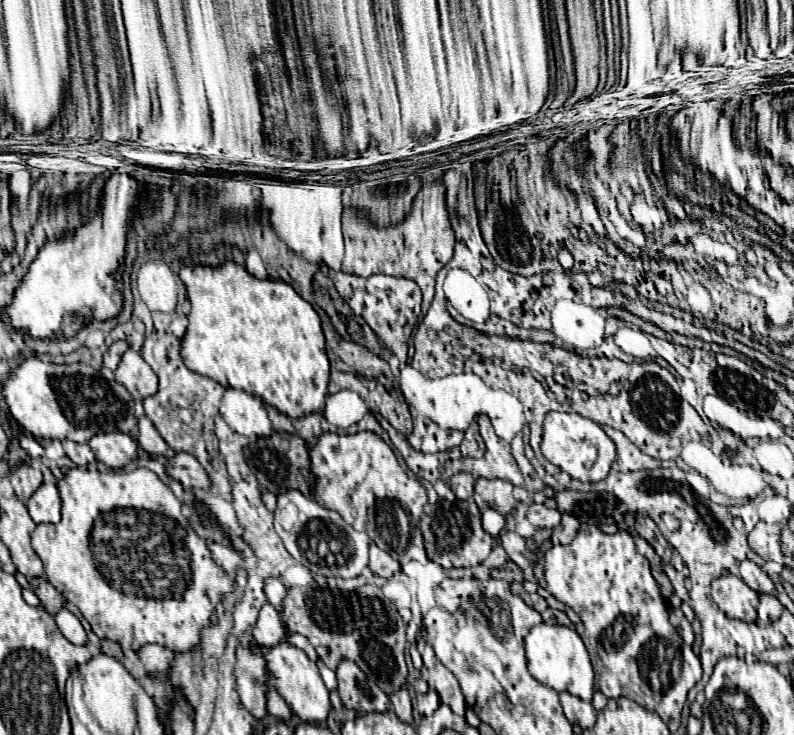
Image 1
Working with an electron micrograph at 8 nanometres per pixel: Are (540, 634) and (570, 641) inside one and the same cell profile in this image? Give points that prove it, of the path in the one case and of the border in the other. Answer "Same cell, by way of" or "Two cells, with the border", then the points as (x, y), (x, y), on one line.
Same cell, by way of (555, 635)

